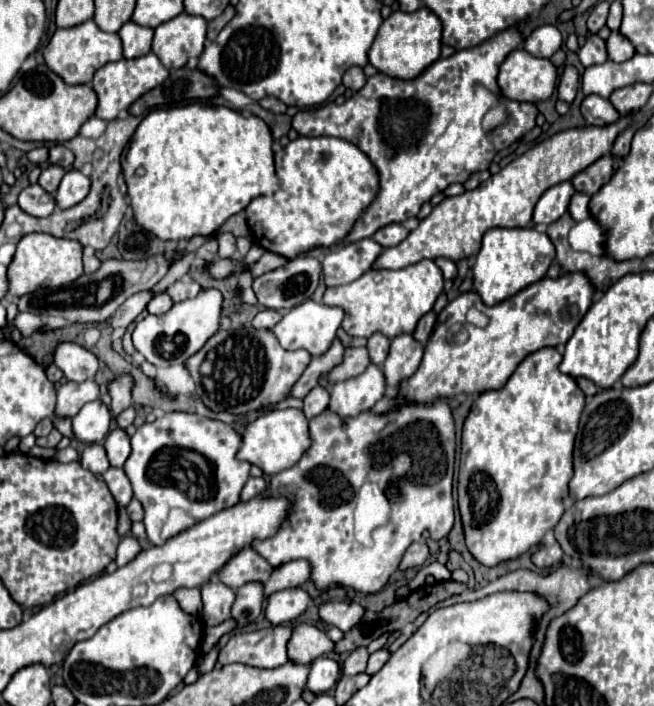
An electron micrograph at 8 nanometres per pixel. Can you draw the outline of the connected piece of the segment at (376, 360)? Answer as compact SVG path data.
M374 334L368 338L368 354L370 354L370 362L376 366L382 366L382 362L388 356L390 350L390 340L384 334Z

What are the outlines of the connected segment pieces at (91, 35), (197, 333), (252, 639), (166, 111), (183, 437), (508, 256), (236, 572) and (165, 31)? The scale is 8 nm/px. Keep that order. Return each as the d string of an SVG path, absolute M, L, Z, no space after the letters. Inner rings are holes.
M86 20L72 28L58 28L44 50L44 60L50 70L54 70L68 84L90 84L94 72L122 58L122 40L118 34L102 32L94 20Z
M202 290L196 298L186 298L172 306L162 316L146 316L142 322L136 324L132 340L134 348L156 368L166 368L174 360L178 364L184 364L190 356L194 356L206 340L220 328L220 306L222 306L222 294L218 290ZM178 338L178 342L176 342Z
M280 624L256 632L238 632L220 650L218 662L242 662L256 668L278 668L288 662L288 640L292 626Z
M188 104L180 108L160 108L146 114L122 158L136 222L162 240L190 240L196 234L212 234L230 216L244 210L256 196L276 192L280 182L274 168L272 144L272 132L262 118L254 114L244 116L244 112L228 106ZM138 168L144 168L142 176L136 174Z
M168 412L136 430L132 436L132 454L124 464L124 472L132 482L134 498L144 506L146 534L152 544L160 546L178 532L240 502L240 490L250 476L250 464L234 458L238 448L240 436L234 426L192 412Z
M492 228L482 238L482 248L474 262L474 288L480 294L482 302L496 306L506 298L518 294L526 286L542 280L556 256L552 250L552 240L548 234L538 232L536 228Z
M250 546L236 552L218 572L218 580L232 590L248 584L248 582L266 582L272 574L272 566Z
M178 14L154 30L152 52L166 68L182 68L204 50L206 20L192 14Z

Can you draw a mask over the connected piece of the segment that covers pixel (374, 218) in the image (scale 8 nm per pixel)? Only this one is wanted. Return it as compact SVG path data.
M512 26L498 32L488 42L482 42L480 46L474 46L470 50L458 50L450 58L436 60L416 80L408 80L408 82L396 80L378 72L376 76L366 80L362 90L358 90L352 98L348 98L340 106L326 104L312 110L298 110L298 114L294 116L294 124L300 136L336 136L336 138L348 140L356 144L378 170L380 192L374 198L374 202L362 212L362 216L354 222L352 230L346 236L346 242L358 242L362 238L370 238L374 236L376 230L392 222L406 222L408 218L416 218L420 212L420 206L424 202L430 202L434 194L444 192L450 184L456 184L456 182L464 184L474 172L488 170L498 150L508 148L510 144L514 144L518 138L522 138L526 132L534 128L534 120L538 116L538 108L534 104L522 104L522 106L506 104L506 116L502 124L490 130L482 126L484 114L502 104L502 94L498 86L500 64L522 42L524 42L522 32L518 30L518 26Z

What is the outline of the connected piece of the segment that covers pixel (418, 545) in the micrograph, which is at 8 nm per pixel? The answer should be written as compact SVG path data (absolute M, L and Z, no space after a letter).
M424 540L420 542L414 542L406 554L402 556L402 562L400 562L400 570L408 570L408 568L414 568L414 566L424 566L428 560L428 546Z

